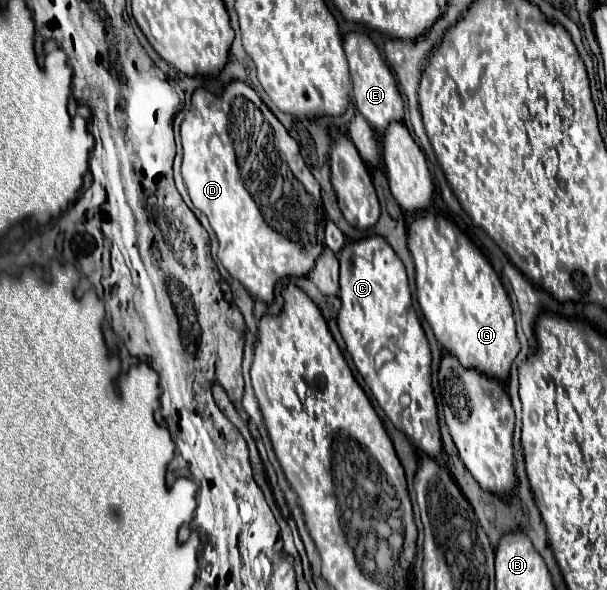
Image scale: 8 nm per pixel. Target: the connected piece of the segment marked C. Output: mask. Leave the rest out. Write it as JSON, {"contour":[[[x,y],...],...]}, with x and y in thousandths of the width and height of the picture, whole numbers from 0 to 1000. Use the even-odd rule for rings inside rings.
{"contour":[[[624,398],[572,412],[558,429],[558,446],[558,503],[565,517],[555,547],[588,629],[647,720],[664,731],[687,761],[720,775],[727,768],[727,737],[720,720],[720,685],[710,663],[710,595],[677,514],[667,449]],[[631,588],[647,595],[647,608],[621,622],[618,602]],[[666,668],[675,673],[672,690],[661,686],[659,675]]]}

